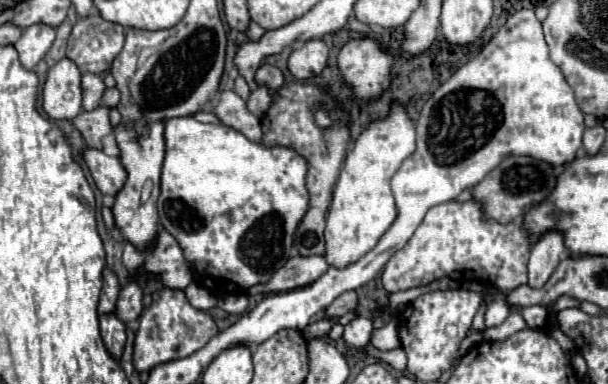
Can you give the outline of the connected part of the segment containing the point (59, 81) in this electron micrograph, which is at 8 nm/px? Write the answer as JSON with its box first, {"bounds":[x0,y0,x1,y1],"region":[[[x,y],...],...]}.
{"bounds":[43,58,81,120],"region":[[[69,58],[59,60],[43,86],[43,110],[53,120],[71,120],[81,108],[81,72]]]}

